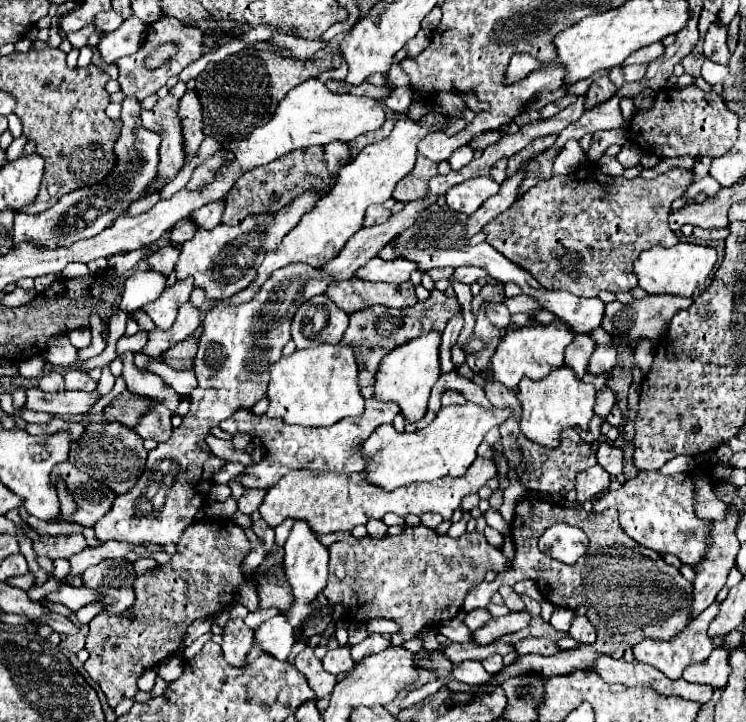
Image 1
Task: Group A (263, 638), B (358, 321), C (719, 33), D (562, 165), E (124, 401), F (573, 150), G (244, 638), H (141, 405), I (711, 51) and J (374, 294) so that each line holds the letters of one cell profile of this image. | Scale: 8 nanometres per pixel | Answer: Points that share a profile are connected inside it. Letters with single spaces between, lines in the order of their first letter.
A
B
C I
D F
E H
G
J

